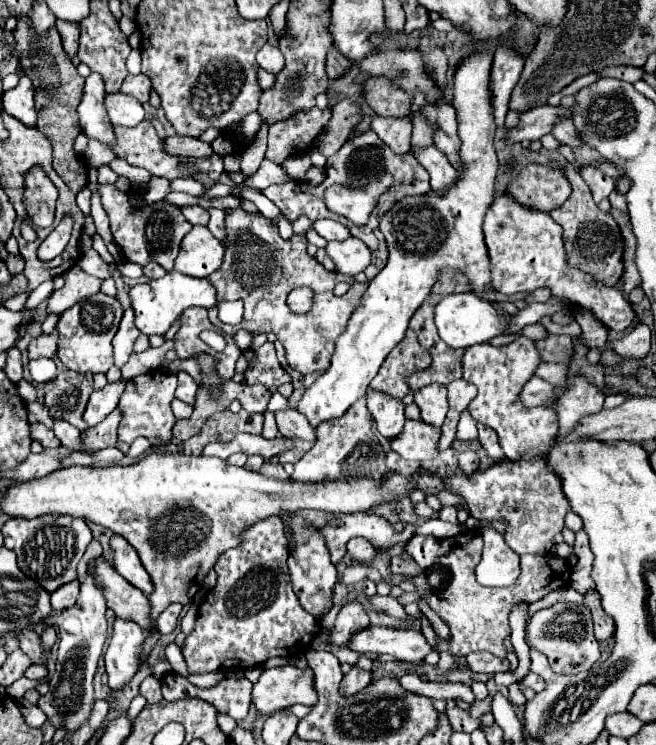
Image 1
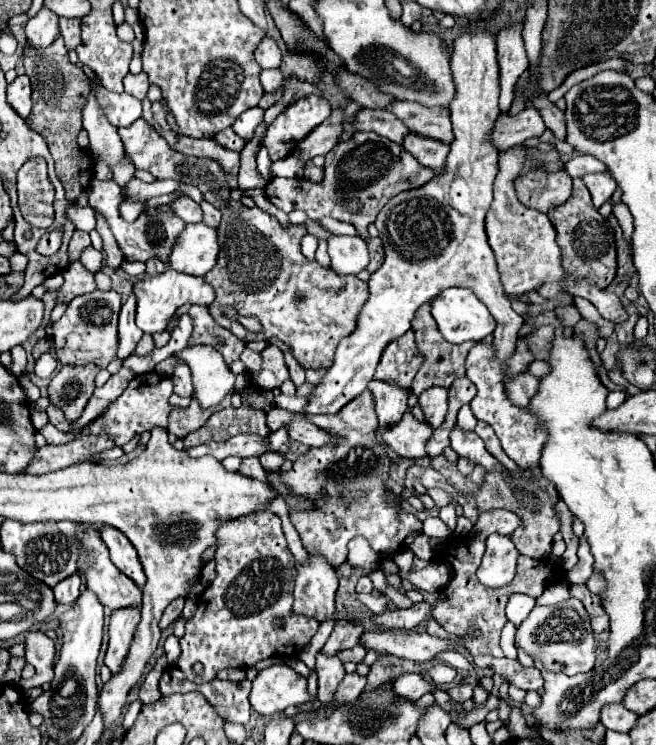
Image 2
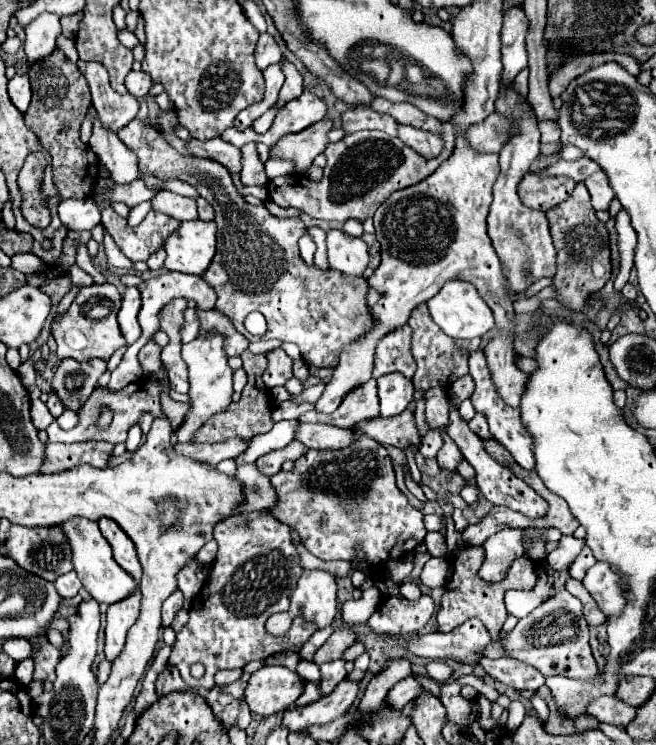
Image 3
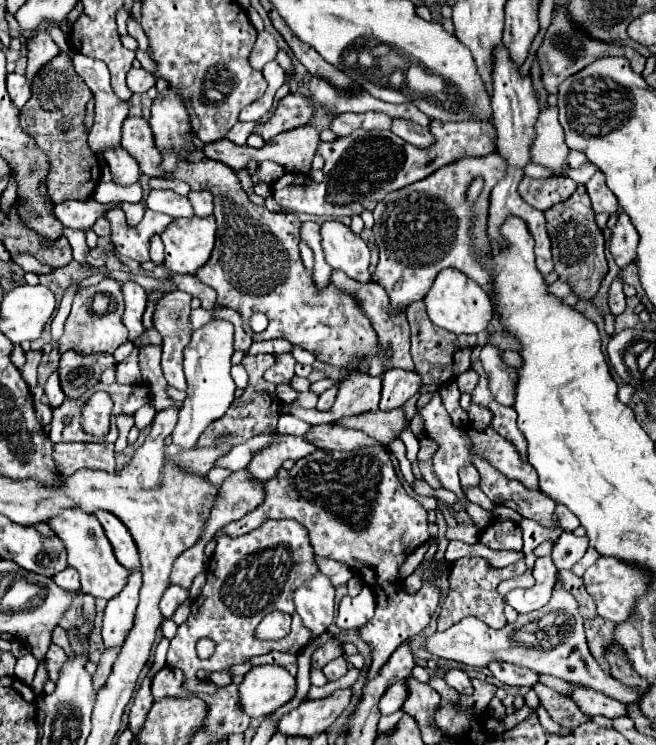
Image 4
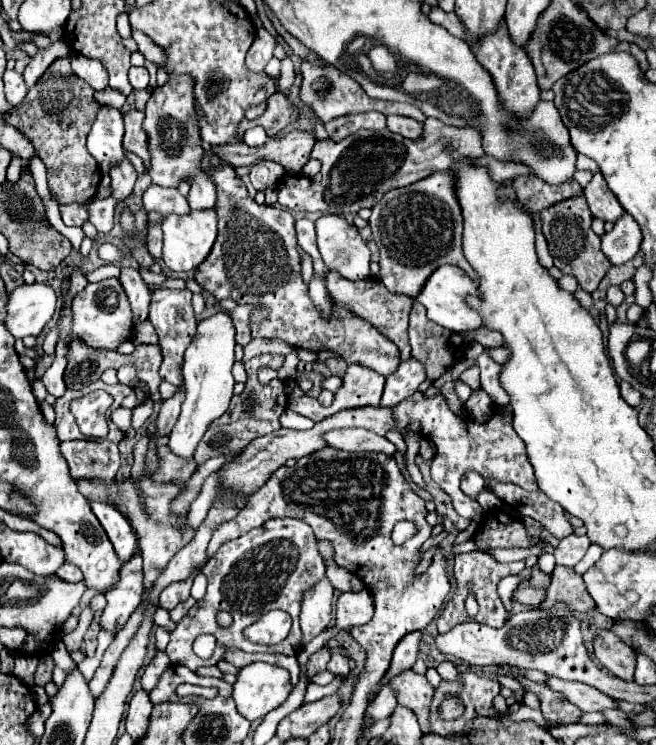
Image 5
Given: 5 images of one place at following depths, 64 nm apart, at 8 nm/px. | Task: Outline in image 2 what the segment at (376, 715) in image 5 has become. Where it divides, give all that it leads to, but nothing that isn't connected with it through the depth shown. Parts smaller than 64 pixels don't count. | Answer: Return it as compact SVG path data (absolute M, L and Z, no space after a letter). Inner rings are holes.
M402 674L396 682L394 682L394 690L398 696L408 698L408 700L418 700L420 696L434 692L436 684L434 682L426 682L420 674Z

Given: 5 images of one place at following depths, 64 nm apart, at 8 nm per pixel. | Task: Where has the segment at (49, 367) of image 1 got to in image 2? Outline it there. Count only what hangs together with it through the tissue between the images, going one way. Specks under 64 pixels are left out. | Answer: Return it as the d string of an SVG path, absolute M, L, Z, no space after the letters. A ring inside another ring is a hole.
M42 354L42 356L36 360L34 374L36 374L38 378L50 378L56 368L58 368L58 362L54 360L54 356L52 356L52 354Z

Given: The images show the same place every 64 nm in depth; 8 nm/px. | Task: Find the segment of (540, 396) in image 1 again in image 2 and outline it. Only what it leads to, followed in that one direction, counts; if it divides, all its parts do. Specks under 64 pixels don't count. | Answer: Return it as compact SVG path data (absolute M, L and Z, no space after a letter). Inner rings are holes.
M520 374L506 380L506 392L514 406L526 408L530 404L530 396L538 392L538 378L532 374Z

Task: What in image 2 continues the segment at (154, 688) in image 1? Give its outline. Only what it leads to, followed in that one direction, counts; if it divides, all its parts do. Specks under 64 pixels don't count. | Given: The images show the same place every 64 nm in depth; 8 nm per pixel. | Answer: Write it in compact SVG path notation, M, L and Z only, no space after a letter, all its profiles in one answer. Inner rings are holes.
M162 656L162 658L158 658L158 662L156 662L156 666L148 672L148 676L142 680L142 686L140 686L140 700L144 702L144 704L152 704L152 702L156 702L162 694L158 692L158 680L160 680L160 676L162 676L162 672L164 672L164 668L168 666L168 662L166 662L166 656Z

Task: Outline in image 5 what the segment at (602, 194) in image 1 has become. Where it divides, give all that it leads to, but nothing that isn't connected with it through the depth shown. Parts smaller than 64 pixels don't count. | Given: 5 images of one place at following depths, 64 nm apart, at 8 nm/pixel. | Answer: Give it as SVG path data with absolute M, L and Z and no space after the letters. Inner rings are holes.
M596 172L594 178L588 182L584 194L588 198L594 218L602 218L604 222L616 222L624 214L624 208L616 200L614 192L610 192L610 188L606 186L606 180L600 172Z

